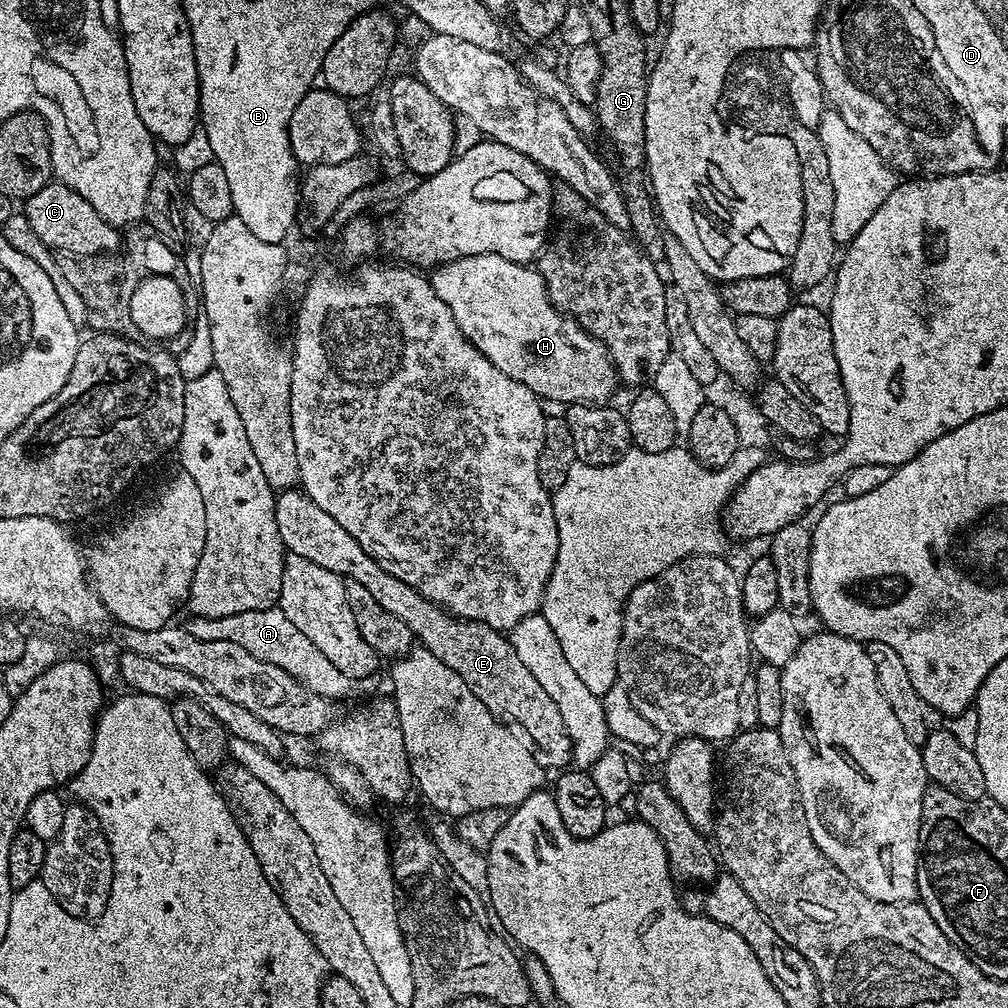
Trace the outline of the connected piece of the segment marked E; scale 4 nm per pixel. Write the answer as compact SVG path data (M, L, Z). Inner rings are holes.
M283 489L277 495L275 522L279 537L291 555L315 562L346 580L358 582L387 612L402 620L419 645L450 666L482 700L482 705L490 714L510 729L514 737L528 744L543 769L564 770L573 763L570 734L563 724L557 703L546 694L525 663L518 658L518 650L505 633L482 622L455 617L430 602L416 588L382 570L376 560L366 554L366 550L301 489Z

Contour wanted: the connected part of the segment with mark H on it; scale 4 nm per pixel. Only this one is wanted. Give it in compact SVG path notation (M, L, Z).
M478 254L461 256L437 267L430 279L438 298L450 306L450 314L454 314L465 338L479 352L486 354L502 374L514 378L514 382L522 382L522 386L539 396L541 401L553 400L561 406L611 401L608 399L618 388L618 377L608 347L552 305L542 274L535 267L510 262L510 258L498 258L498 254Z

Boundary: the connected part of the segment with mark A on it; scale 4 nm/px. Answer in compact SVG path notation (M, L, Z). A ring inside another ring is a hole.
M280 607L267 608L266 610L246 610L246 614L230 614L226 618L202 618L192 616L187 621L186 627L194 638L202 638L202 642L234 642L242 646L242 650L250 650L254 658L262 658L262 662L270 662L274 666L282 666L286 674L290 674L302 686L306 686L314 694L325 696L330 702L337 702L351 692L372 692L378 682L376 676L367 676L361 680L346 678L342 670L334 667L334 662L282 614Z

